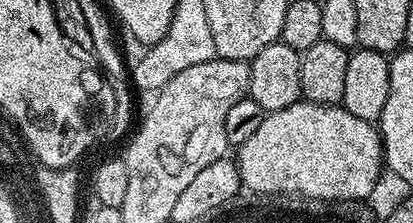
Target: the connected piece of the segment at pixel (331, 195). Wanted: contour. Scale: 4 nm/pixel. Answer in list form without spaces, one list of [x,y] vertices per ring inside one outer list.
[[[303,99],[277,113],[265,116],[254,136],[238,146],[235,154],[236,166],[240,169],[240,183],[245,190],[256,193],[280,193],[299,195],[314,200],[338,201],[367,200],[378,183],[384,163],[384,144],[380,141],[380,130],[373,122],[350,115],[344,106],[315,105]]]

